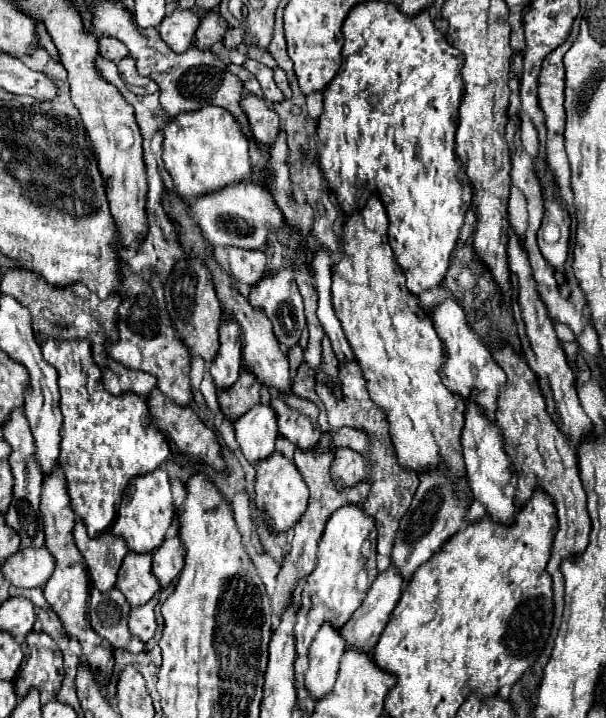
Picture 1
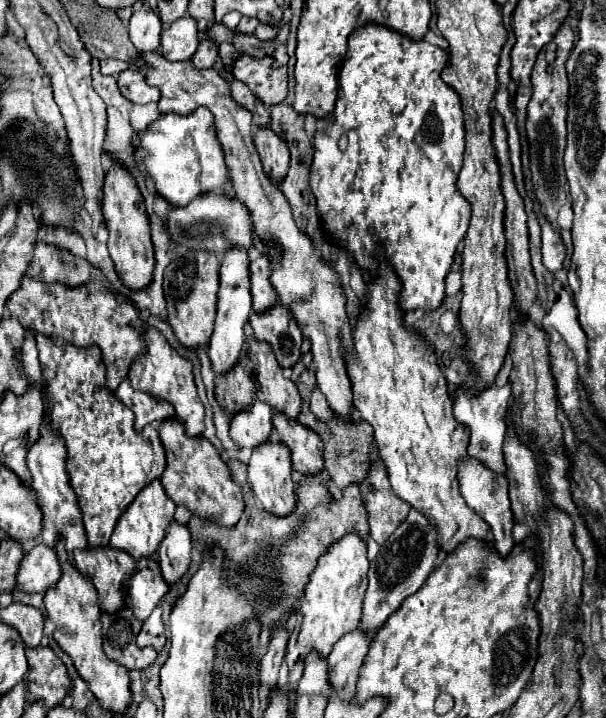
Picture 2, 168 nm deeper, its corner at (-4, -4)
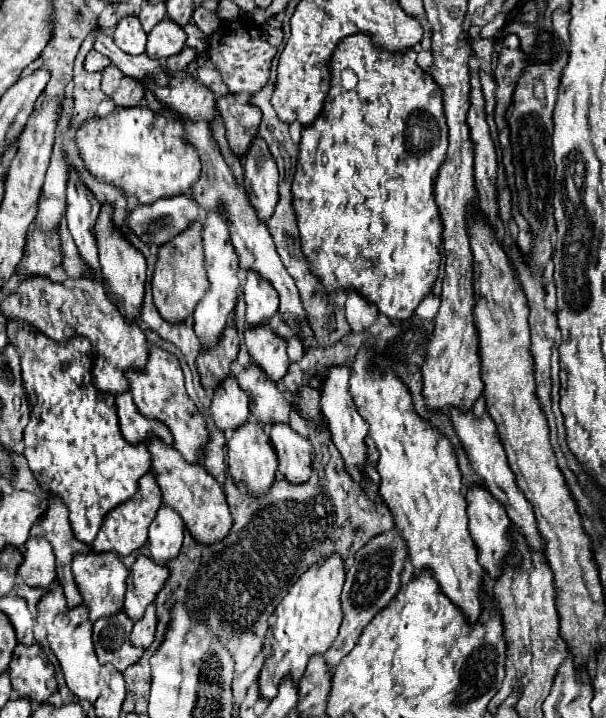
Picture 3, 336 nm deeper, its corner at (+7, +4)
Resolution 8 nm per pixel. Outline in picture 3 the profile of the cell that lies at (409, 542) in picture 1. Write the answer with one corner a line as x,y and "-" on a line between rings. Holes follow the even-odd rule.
397,529
383,533
369,541
365,547
361,547
355,557
349,559
349,569
345,575
345,587
341,593
341,605
343,605
343,623
339,627
339,637
335,643
325,651
325,665
333,671
339,661
355,647
361,631
365,625
383,609
389,605
389,601
399,591
399,575
403,569
403,561
407,557
407,545

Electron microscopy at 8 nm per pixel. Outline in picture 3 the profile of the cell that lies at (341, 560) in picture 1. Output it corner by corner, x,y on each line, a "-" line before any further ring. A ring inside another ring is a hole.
331,555
319,565
311,565
289,589
287,597
275,607
275,613
269,619
269,637
263,641
267,659
259,671
259,699
273,699
283,677
291,677
293,683
299,683
307,661
313,655
323,655
335,641
343,617
339,601
343,583
343,559

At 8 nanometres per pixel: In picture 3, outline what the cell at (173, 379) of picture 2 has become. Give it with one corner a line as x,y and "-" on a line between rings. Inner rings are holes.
153,345
149,349
147,369
145,371
129,371
127,379
129,379
131,395
133,395
133,401
139,409
139,413
147,419
163,421
175,437
173,447
185,457
185,461
187,463
201,463
199,451
203,451
205,445
209,443
209,431
207,431
207,423
205,423
203,413
197,409
197,405
185,393
183,371
181,371
179,361
171,353

